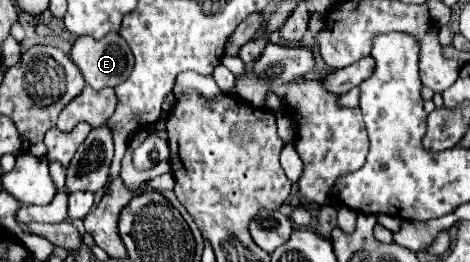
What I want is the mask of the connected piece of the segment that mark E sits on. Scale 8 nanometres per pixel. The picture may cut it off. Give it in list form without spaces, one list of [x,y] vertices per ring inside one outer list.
[[[110,32],[100,40],[80,36],[72,46],[70,58],[94,90],[122,84],[134,66],[132,52],[118,32]]]

